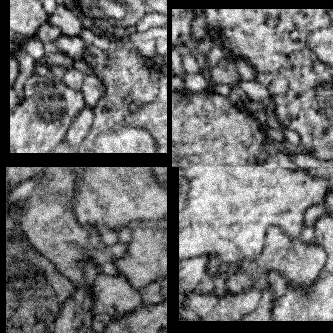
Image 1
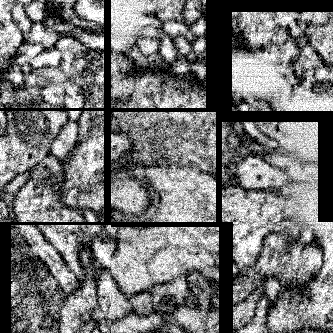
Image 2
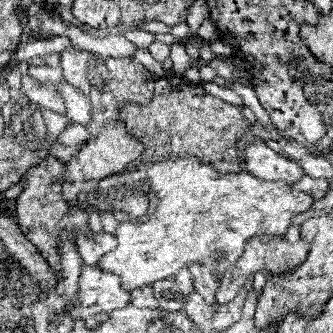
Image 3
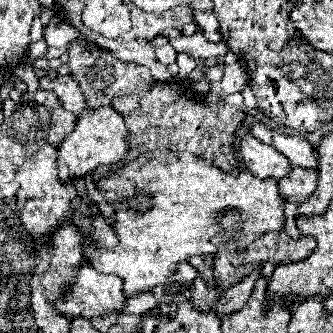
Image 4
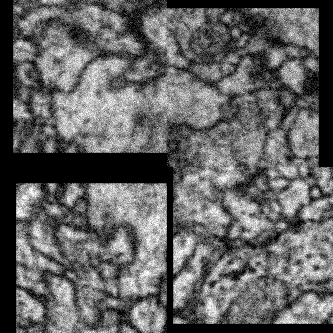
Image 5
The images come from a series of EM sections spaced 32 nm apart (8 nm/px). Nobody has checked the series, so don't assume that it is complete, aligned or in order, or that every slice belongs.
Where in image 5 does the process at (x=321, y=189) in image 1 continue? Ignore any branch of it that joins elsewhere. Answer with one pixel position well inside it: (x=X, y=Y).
(x=132, y=135)

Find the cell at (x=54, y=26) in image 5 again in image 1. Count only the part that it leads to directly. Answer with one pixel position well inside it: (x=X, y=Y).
(x=113, y=294)

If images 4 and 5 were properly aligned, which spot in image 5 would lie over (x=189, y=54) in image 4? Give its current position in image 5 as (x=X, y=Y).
(x=287, y=189)

